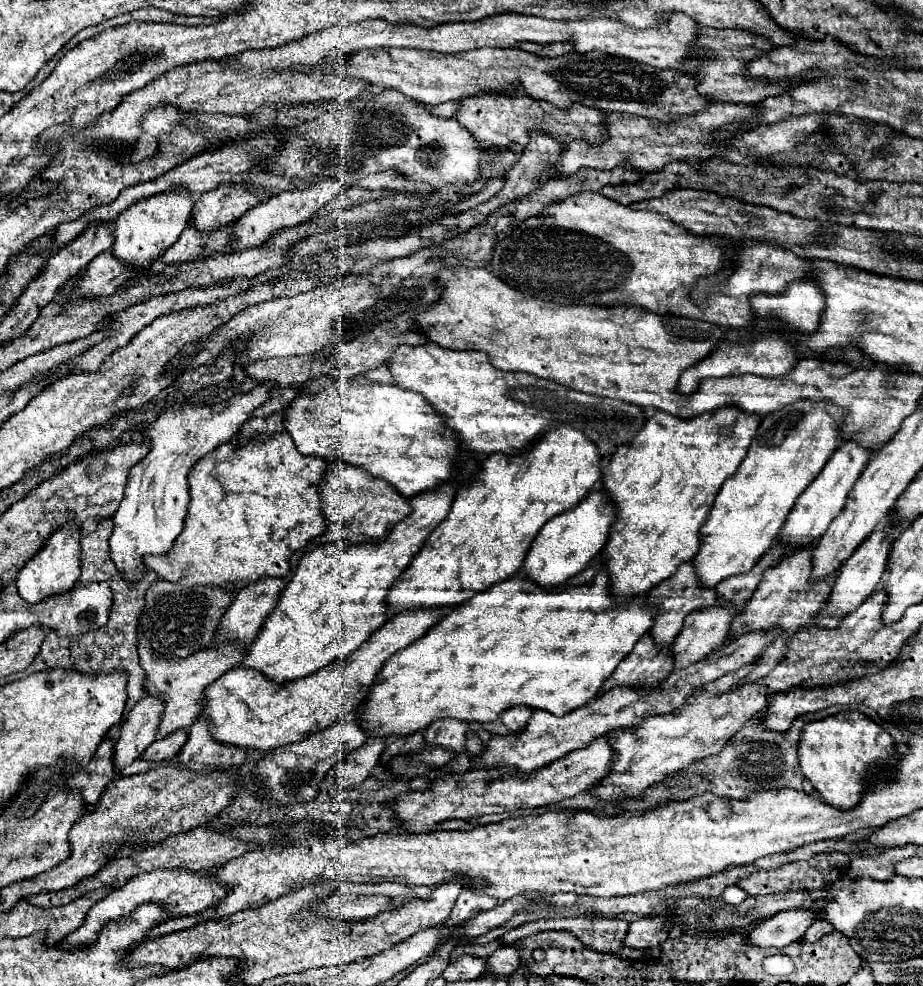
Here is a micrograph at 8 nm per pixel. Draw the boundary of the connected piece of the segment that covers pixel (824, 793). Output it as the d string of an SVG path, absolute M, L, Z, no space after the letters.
M852 711L842 719L832 715L806 723L798 745L800 769L810 779L820 797L838 809L852 809L864 793L868 771L876 765L892 765L896 757L898 753L890 733L886 733L876 721L862 715L860 711Z

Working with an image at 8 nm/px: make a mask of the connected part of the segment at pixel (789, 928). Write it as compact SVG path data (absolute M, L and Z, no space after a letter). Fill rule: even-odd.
M816 907L780 911L762 921L758 927L754 927L750 931L750 941L760 947L786 947L798 941L804 935L804 931L814 921L818 921L818 911L820 909Z

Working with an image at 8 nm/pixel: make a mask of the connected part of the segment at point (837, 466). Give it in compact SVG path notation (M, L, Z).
M844 439L840 449L834 451L830 461L820 471L820 475L796 499L796 503L794 503L794 507L780 531L780 541L784 541L788 549L804 545L804 543L814 543L818 537L822 537L822 533L828 529L832 519L836 519L840 515L840 511L848 499L848 493L852 491L856 479L862 475L864 467L868 465L870 455L872 455L872 451L858 445L858 441Z

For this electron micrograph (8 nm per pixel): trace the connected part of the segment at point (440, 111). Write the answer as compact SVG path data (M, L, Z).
M448 101L448 103L444 103L444 105L436 105L436 107L428 107L428 105L424 105L424 109L428 111L428 113L432 113L432 115L436 115L436 117L452 117L454 113L456 113L456 109L458 109L458 105L456 105L456 101Z

